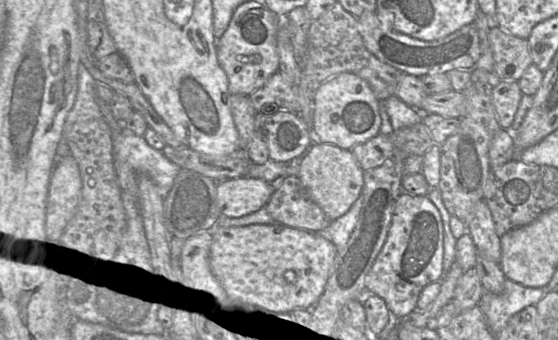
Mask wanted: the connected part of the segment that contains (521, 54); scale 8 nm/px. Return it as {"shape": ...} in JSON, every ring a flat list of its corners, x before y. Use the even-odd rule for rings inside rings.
{"shape":[[491,26,489,41,492,46,493,69,499,80,516,81,533,64,527,39,518,38]]}

